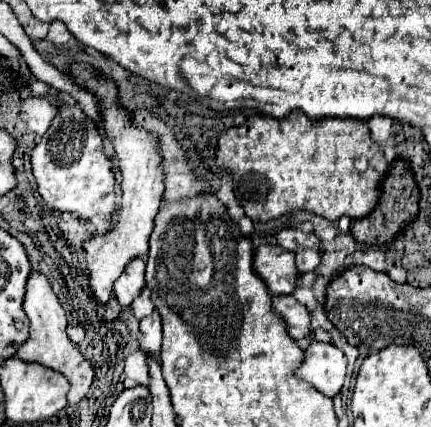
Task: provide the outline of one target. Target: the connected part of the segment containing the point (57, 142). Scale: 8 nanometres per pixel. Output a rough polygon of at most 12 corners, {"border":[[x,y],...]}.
{"border":[[74,98],[32,150],[50,208],[86,220],[116,210],[100,130]]}

